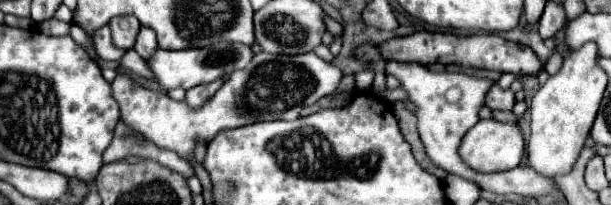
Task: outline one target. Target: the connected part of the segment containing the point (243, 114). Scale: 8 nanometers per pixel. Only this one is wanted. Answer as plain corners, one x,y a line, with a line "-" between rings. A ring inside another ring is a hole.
256,53
252,61
232,73
224,85
216,91
216,95
206,101
202,107
192,109
186,101
174,101
168,93
152,91
138,85
128,75
118,75
112,81
112,95
120,105
122,121
152,141
160,149
170,149
192,161
196,143
210,143
216,133
222,129
236,129
258,121
276,121
286,119
294,121
300,117
302,107
314,105
318,99
332,95
338,89
342,79
342,71
332,63
326,63
316,53
304,55
272,55
272,53

